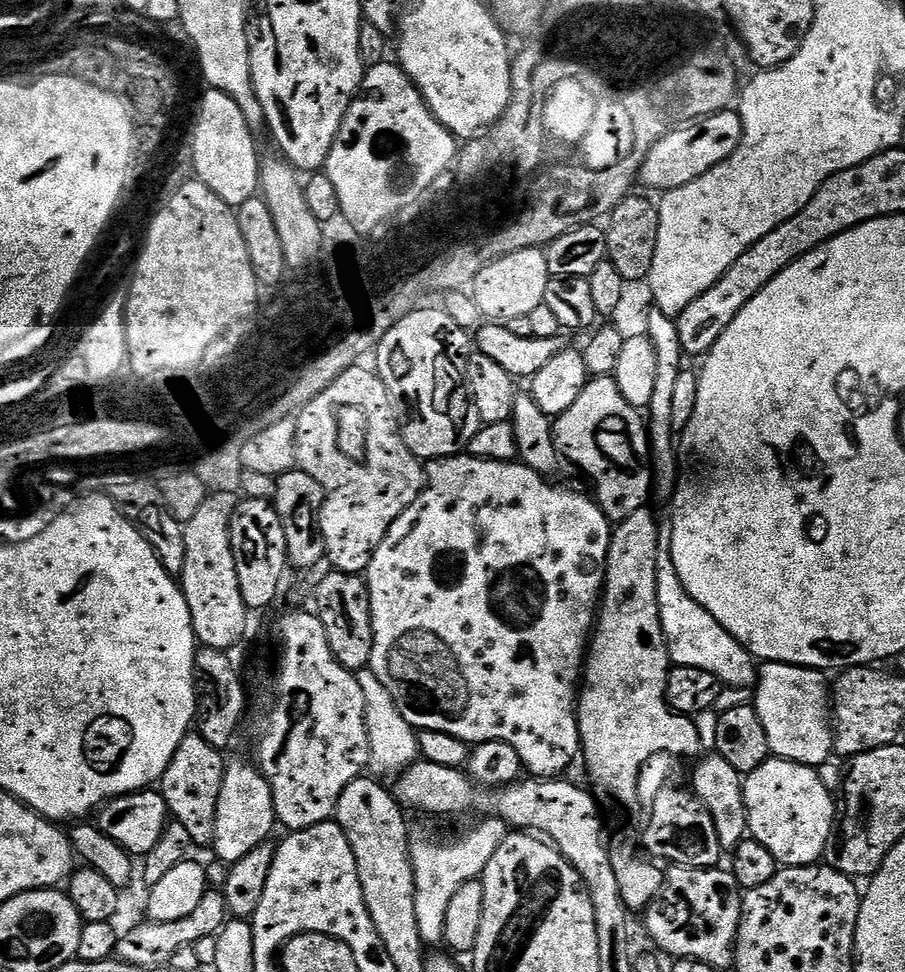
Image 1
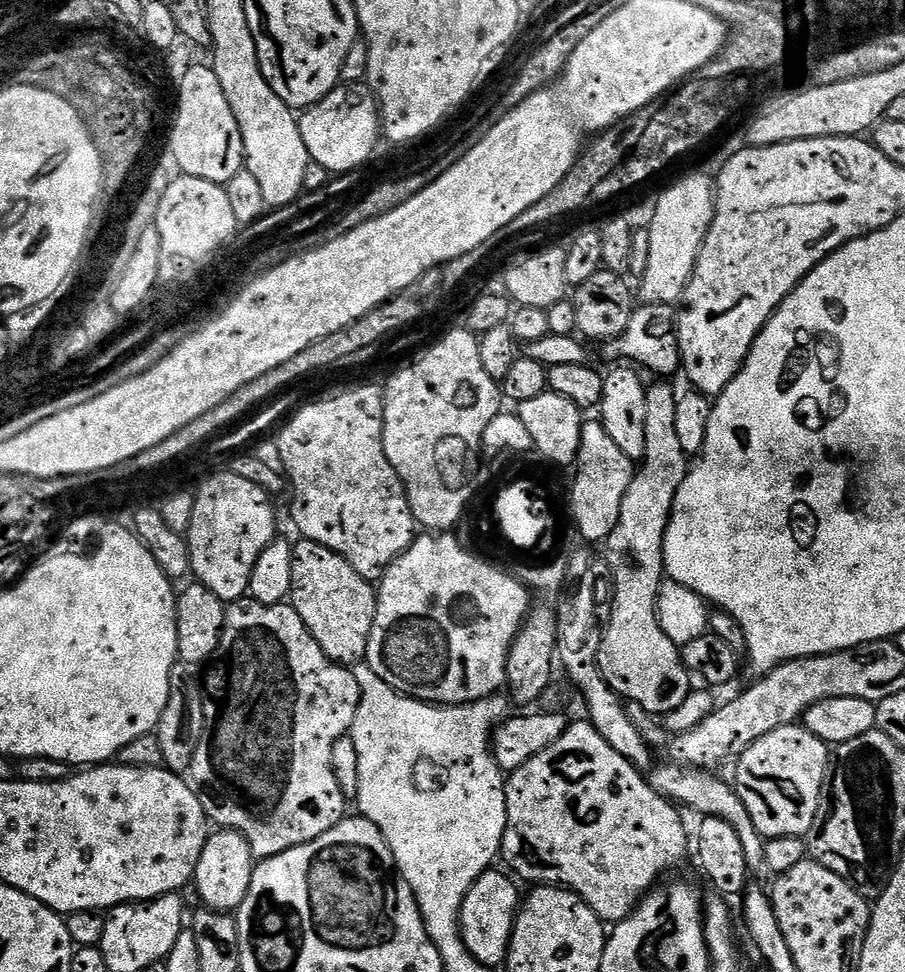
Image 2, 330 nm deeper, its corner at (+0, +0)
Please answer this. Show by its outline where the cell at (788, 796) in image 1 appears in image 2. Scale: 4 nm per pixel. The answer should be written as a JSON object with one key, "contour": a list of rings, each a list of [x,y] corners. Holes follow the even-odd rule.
{"contour":[[[799,723],[787,724],[778,730],[770,730],[754,746],[750,746],[735,761],[736,780],[734,787],[742,798],[750,818],[760,835],[765,838],[773,836],[807,837],[814,826],[816,815],[820,809],[820,794],[824,790],[828,769],[830,767],[830,748],[823,744],[810,730]]]}

